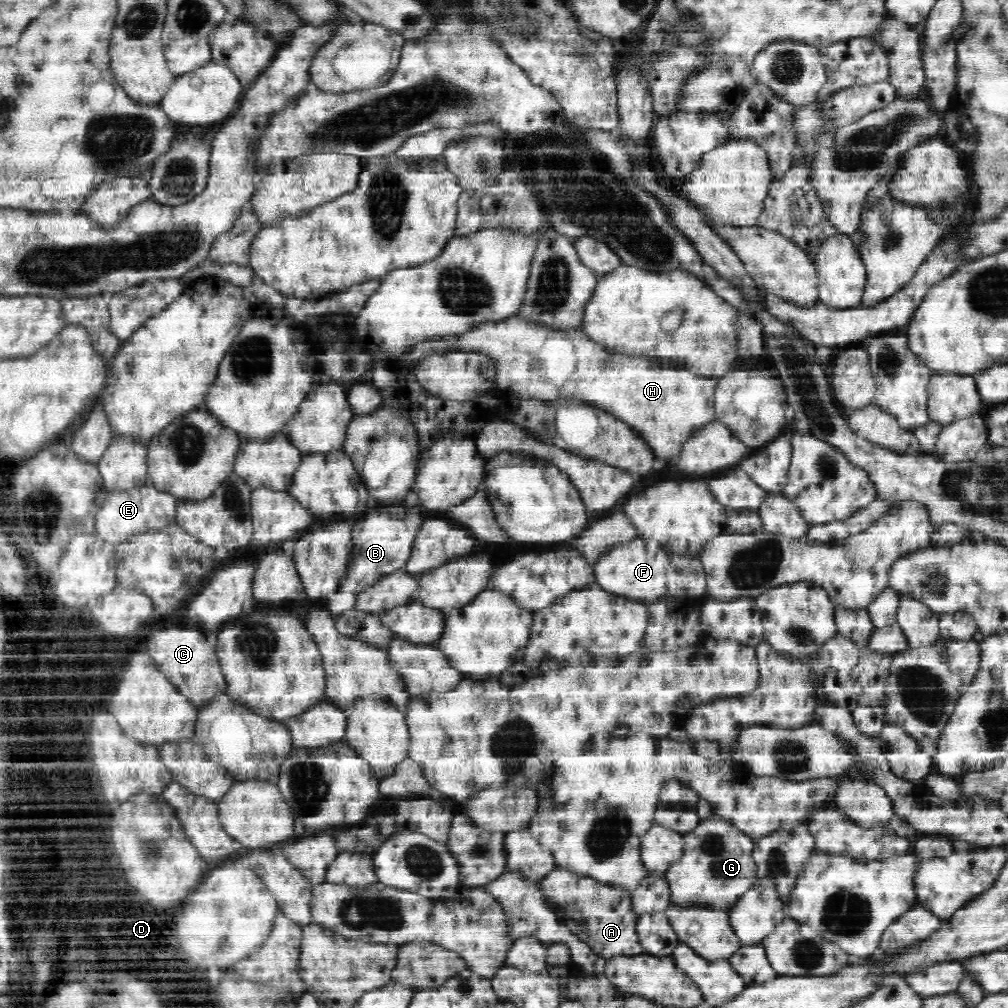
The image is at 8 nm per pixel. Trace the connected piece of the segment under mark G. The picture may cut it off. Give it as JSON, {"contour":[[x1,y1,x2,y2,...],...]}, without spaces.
{"contour":[[710,816,697,825,691,832,683,834,681,858,673,861,664,874,669,884,670,901,680,906,727,910,729,914,758,879,753,859,755,843,724,817]]}

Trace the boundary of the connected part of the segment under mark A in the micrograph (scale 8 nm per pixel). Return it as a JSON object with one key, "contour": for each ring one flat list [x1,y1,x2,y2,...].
{"contour":[[555,866,540,881,540,887,558,919,580,940,586,941,594,953,600,952,600,956,609,960,614,956,636,956,645,952,636,932,639,917,632,905,632,892,622,885,604,884,595,877]]}

